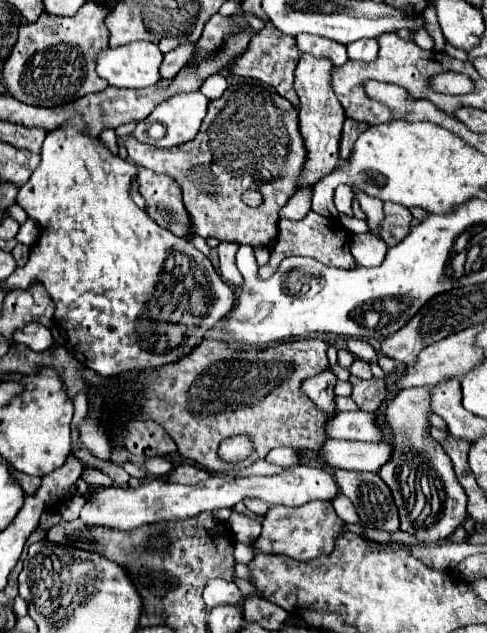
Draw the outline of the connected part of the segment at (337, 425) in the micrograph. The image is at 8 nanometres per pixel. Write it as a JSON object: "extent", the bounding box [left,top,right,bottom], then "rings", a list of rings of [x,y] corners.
{"extent":[326,412,384,442],"rings":[[[338,412],[336,418],[326,422],[328,438],[342,440],[362,440],[362,442],[378,442],[384,432],[376,422],[376,416],[370,412]]]}

